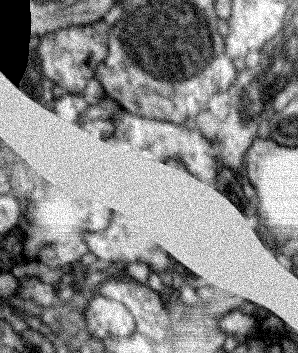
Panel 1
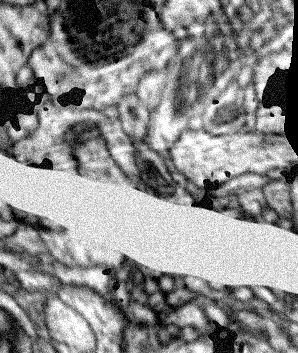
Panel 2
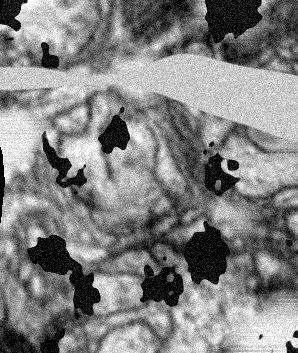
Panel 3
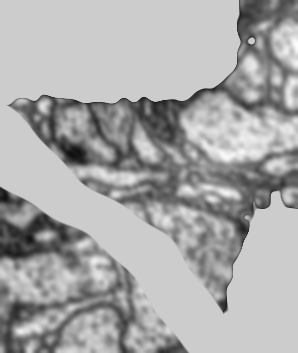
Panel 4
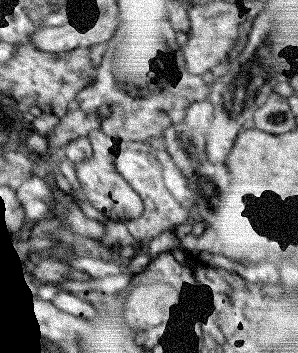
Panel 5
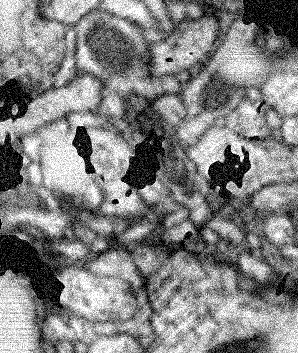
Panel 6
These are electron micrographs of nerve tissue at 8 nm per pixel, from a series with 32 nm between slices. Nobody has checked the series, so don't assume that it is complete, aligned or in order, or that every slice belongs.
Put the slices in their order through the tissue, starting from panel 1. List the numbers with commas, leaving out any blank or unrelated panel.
1, 2, 5, 3, 6, 4

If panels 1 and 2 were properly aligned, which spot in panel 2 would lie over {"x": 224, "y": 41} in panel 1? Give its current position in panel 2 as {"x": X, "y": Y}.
{"x": 163, "y": 13}

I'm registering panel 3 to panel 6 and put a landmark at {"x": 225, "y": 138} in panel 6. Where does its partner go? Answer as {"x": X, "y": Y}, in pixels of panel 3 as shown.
{"x": 244, "y": 146}

